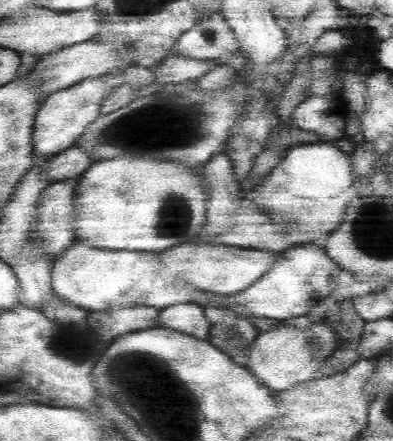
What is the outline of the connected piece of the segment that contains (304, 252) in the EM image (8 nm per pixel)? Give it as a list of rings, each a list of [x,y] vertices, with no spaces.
[[[297,247],[283,253],[283,257],[261,277],[241,293],[223,298],[223,307],[239,315],[289,319],[306,313],[330,293],[330,279],[341,273],[341,267],[319,247]]]

